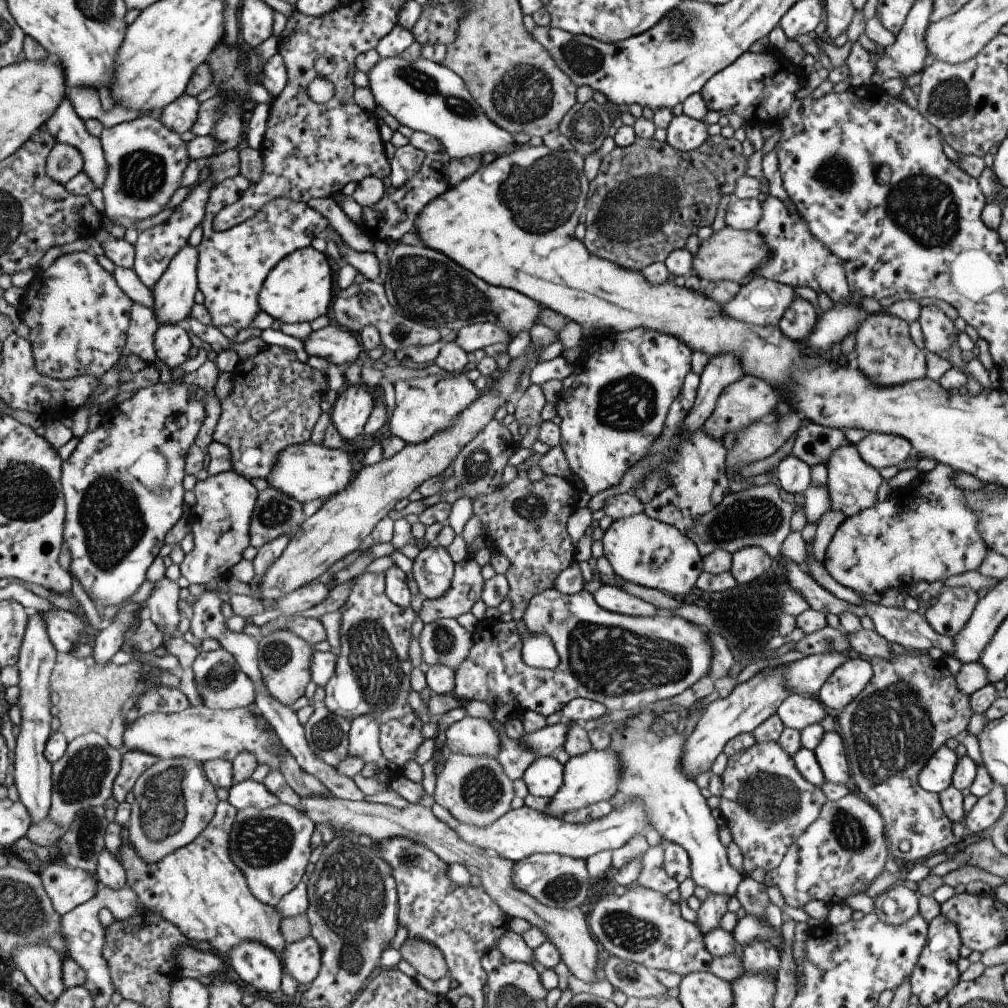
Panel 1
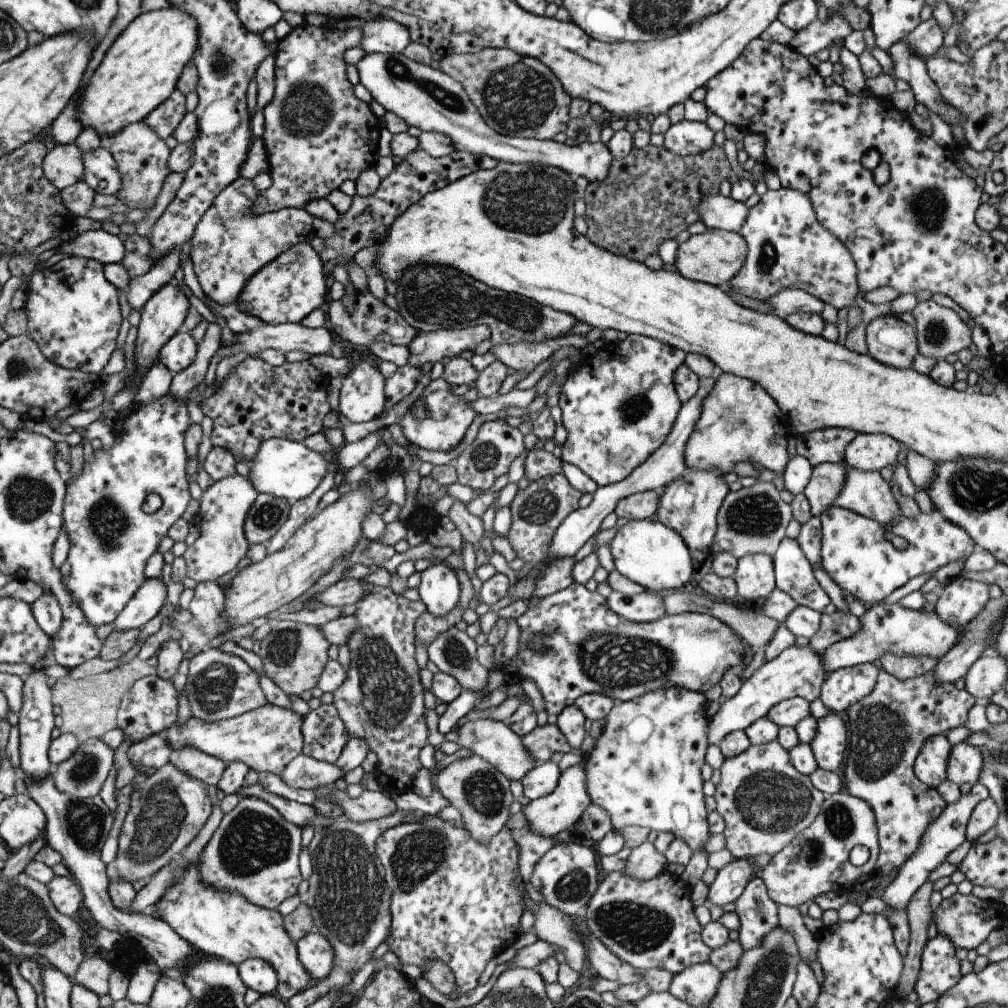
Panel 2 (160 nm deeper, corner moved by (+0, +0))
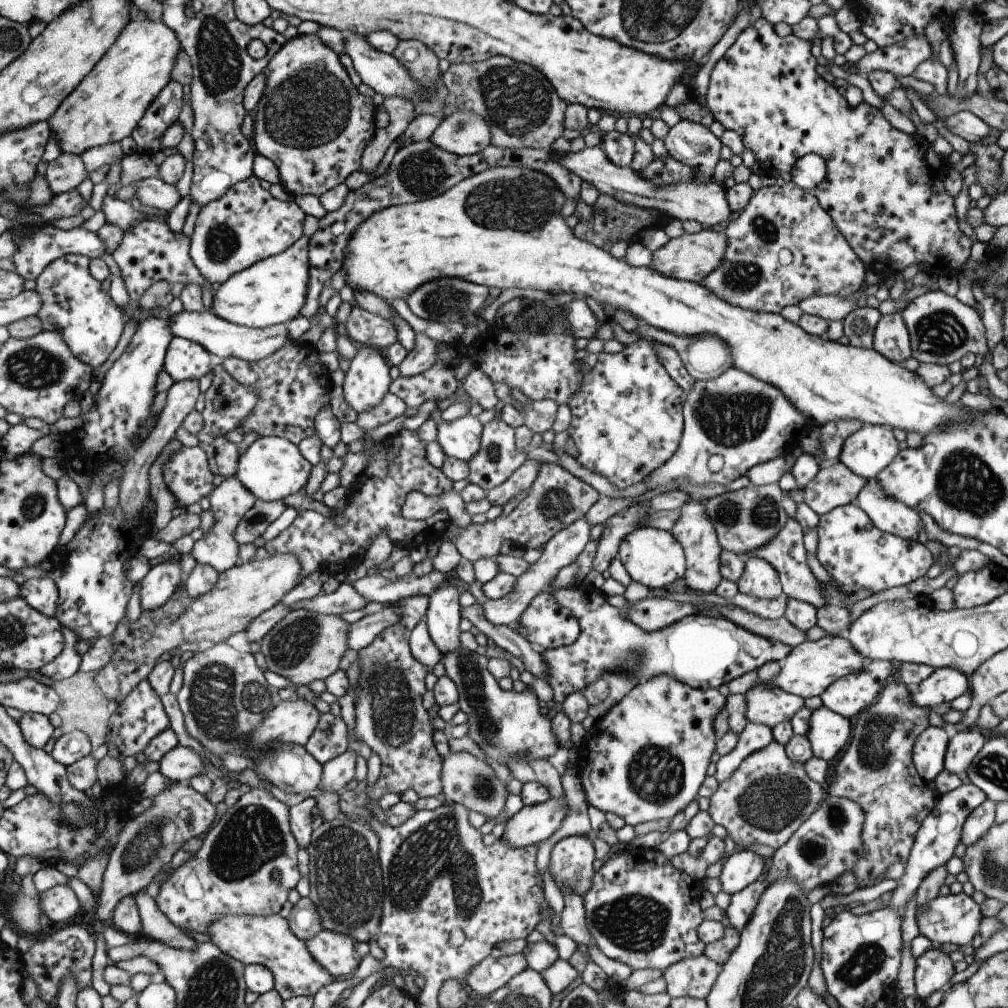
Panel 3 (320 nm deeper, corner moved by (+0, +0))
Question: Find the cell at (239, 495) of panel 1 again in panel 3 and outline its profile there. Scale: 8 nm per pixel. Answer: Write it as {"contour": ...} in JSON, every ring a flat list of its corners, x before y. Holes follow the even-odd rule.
{"contour":[[235,476,227,477,220,483,218,487,212,489,208,496,210,502,211,514,213,514,213,525,210,532,206,536,195,541,190,552,190,556,197,563,212,566,215,571,223,572,233,565,238,564,237,557,237,541,233,538,235,527,238,520,253,506,255,498,252,492,249,492]]}

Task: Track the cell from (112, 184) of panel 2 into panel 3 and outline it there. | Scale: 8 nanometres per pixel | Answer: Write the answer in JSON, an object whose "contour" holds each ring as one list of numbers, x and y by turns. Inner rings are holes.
{"contour":[[157,176,133,181,130,184,137,186,133,197,137,198,142,205,149,206,149,208,168,211,180,199,175,185,167,184]]}

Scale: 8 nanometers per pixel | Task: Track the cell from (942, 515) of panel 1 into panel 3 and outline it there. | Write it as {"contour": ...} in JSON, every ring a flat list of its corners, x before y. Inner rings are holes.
{"contour":[[853,503,818,516,815,528,816,558,847,594,861,588,869,588,874,594,892,586,901,586,921,578,923,571,929,567,929,555,924,545,877,530,865,512]]}

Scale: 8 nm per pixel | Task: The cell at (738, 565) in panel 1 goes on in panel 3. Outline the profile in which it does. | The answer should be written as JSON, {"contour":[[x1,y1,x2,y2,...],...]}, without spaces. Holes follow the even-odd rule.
{"contour":[[749,557,736,580,739,593,771,600,782,594,777,571,763,559]]}

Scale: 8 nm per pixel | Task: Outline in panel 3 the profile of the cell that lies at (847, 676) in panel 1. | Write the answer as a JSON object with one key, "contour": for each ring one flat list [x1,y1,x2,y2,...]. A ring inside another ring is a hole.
{"contour":[[873,659,865,668,834,680,818,696,822,705,843,718,852,720,858,712,873,704,888,683,891,661]]}

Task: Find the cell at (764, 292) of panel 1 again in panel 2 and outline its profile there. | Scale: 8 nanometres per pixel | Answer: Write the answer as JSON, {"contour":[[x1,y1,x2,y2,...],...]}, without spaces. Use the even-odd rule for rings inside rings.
{"contour":[[785,289,765,301,773,308,773,315,784,319,793,313,821,314,824,302,801,289]]}

